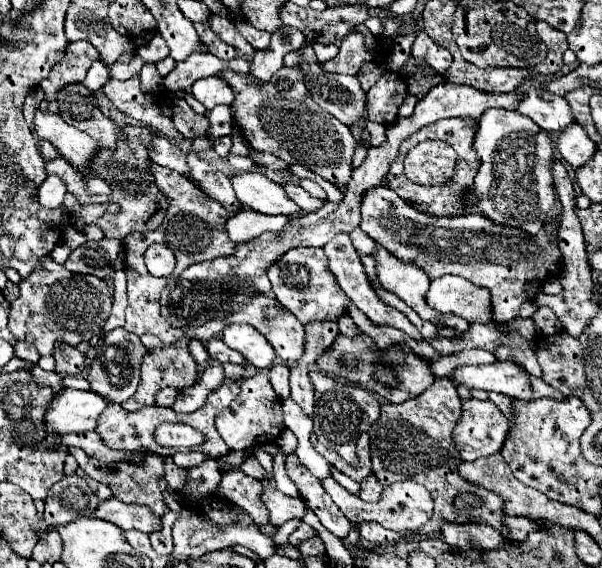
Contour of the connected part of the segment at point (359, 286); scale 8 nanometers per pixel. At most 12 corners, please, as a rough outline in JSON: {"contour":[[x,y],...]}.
{"contour":[[347,233],[325,243],[343,291],[371,321],[421,333],[369,285]]}

